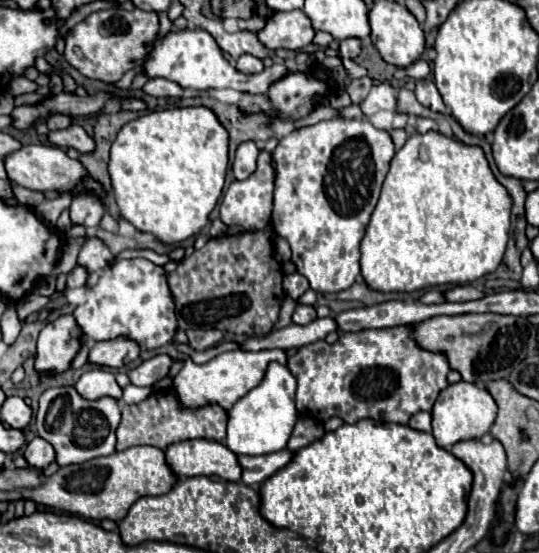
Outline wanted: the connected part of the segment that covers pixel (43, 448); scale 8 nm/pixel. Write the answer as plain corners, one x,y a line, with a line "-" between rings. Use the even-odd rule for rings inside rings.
35,436
25,448
25,460
37,470
45,470
49,464
55,462
55,450
47,440

